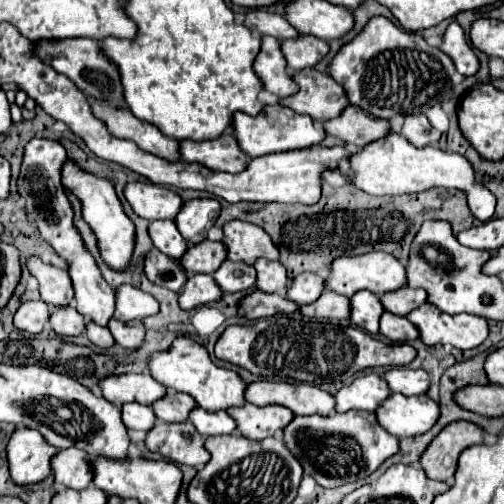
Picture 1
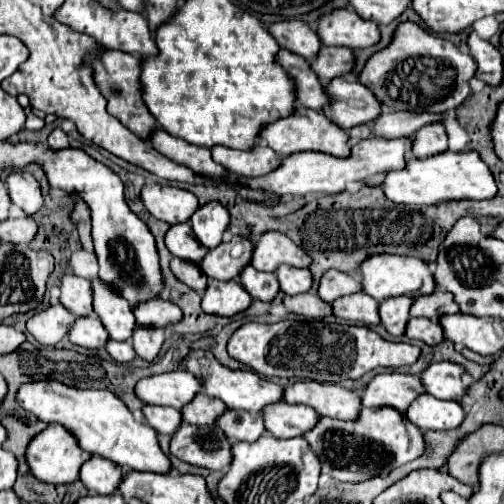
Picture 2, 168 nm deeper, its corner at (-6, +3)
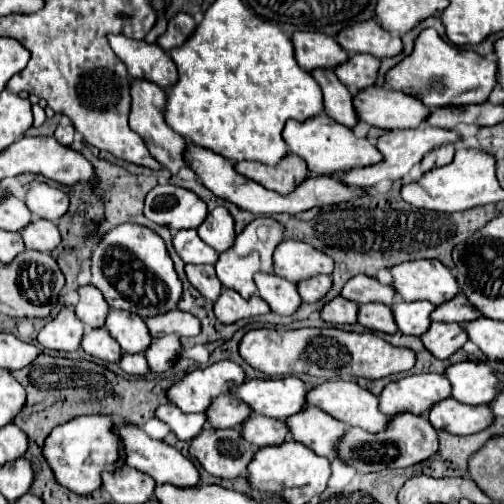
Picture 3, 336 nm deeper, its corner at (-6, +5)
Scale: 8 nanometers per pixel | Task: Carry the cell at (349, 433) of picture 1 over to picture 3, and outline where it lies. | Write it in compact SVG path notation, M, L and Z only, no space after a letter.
M400 413L390 417L386 429L380 433L368 433L360 427L348 427L336 447L336 459L358 473L374 473L420 463L428 459L432 453L436 453L436 447L438 447L438 433L428 423L426 417L414 413Z

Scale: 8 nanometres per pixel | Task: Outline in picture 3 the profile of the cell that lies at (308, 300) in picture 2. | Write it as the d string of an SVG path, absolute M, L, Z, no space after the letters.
M334 297L320 309L320 317L328 323L334 325L346 325L346 323L356 323L356 303L346 301L342 297Z

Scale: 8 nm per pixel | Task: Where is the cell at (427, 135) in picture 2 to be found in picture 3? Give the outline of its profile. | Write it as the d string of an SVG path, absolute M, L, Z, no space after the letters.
M446 143L446 145L440 145L440 147L434 147L420 163L422 171L430 171L432 167L440 167L440 165L448 165L448 161L452 161L454 157L454 145L452 143Z

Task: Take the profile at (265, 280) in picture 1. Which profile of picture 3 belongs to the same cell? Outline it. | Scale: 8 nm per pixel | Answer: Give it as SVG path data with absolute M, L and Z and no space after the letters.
M314 275L310 279L304 279L300 283L296 283L298 287L298 293L302 297L302 301L306 303L312 303L312 301L318 301L328 289L330 289L330 275Z

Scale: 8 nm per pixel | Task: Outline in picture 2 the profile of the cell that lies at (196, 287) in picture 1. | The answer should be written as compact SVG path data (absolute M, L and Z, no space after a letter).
M208 279L208 289L202 299L204 313L218 317L232 317L252 305L250 293L236 281L212 281Z

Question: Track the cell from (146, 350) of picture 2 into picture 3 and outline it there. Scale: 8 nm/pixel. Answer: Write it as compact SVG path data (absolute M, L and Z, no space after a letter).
M164 335L160 339L154 339L150 347L144 351L146 361L154 373L168 371L178 353L180 353L180 339L176 335Z

